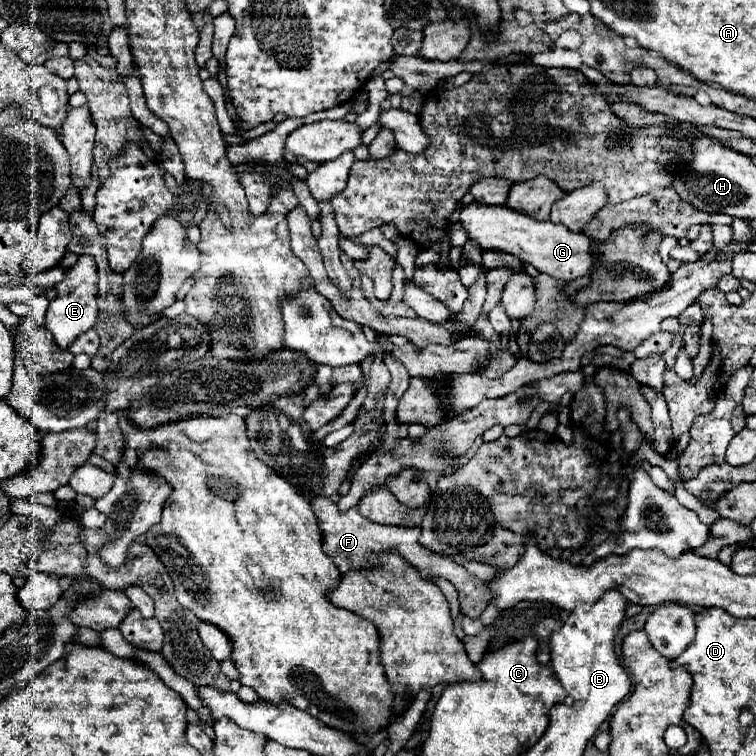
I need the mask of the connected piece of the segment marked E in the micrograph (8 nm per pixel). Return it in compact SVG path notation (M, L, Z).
M80 256L78 262L72 268L68 268L68 278L64 278L64 282L60 282L60 286L54 286L54 288L56 288L56 296L50 300L50 306L46 310L46 330L54 336L54 342L60 348L70 348L70 344L80 334L84 334L96 324L98 274L96 274L94 258Z

